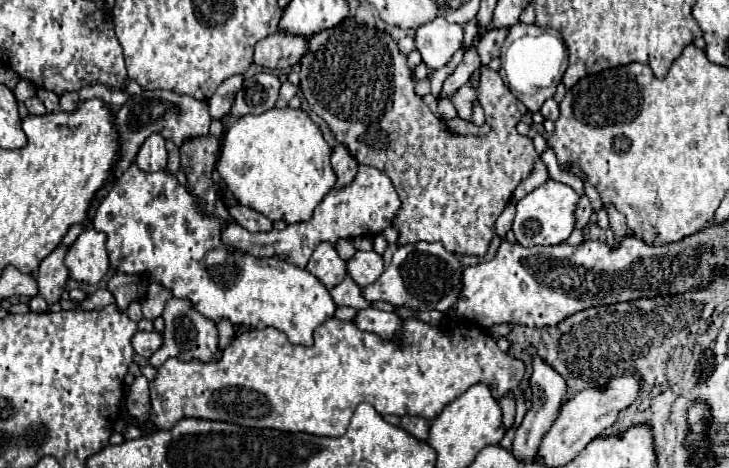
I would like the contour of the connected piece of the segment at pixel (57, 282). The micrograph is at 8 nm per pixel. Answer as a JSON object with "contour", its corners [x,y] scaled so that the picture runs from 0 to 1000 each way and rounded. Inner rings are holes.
{"contour":[[[81,526],[75,530],[67,551],[70,556],[59,556],[56,568],[53,568],[53,590],[51,598],[56,598],[56,607],[62,607],[62,624],[59,624],[59,637],[64,641],[64,650],[73,650],[84,637],[84,624],[89,615],[89,603],[92,603],[92,573],[86,568],[84,551],[89,551],[89,538],[92,530],[89,526]],[[73,620],[75,620],[75,632],[73,632]]]}

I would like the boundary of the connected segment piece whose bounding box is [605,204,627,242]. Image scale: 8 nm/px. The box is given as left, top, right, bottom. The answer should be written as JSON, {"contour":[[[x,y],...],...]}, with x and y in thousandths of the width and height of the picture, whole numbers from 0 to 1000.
{"contour":[[[833,436],[830,440],[830,449],[833,449],[833,457],[835,457],[835,483],[841,487],[841,496],[844,496],[844,513],[849,517],[857,500],[860,500],[860,479],[857,479],[857,462],[841,440],[841,436]]]}

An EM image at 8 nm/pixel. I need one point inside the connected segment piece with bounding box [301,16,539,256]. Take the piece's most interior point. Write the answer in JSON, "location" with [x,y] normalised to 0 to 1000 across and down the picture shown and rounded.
{"location":[620,402]}

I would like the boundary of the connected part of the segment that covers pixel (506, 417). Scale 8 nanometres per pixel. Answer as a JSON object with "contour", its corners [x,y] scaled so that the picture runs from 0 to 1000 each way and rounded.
{"contour":[[[695,842],[693,850],[687,850],[684,868],[687,868],[687,885],[690,885],[690,893],[687,893],[690,915],[698,919],[704,910],[704,893],[706,893],[706,859],[704,859],[704,846]]]}

